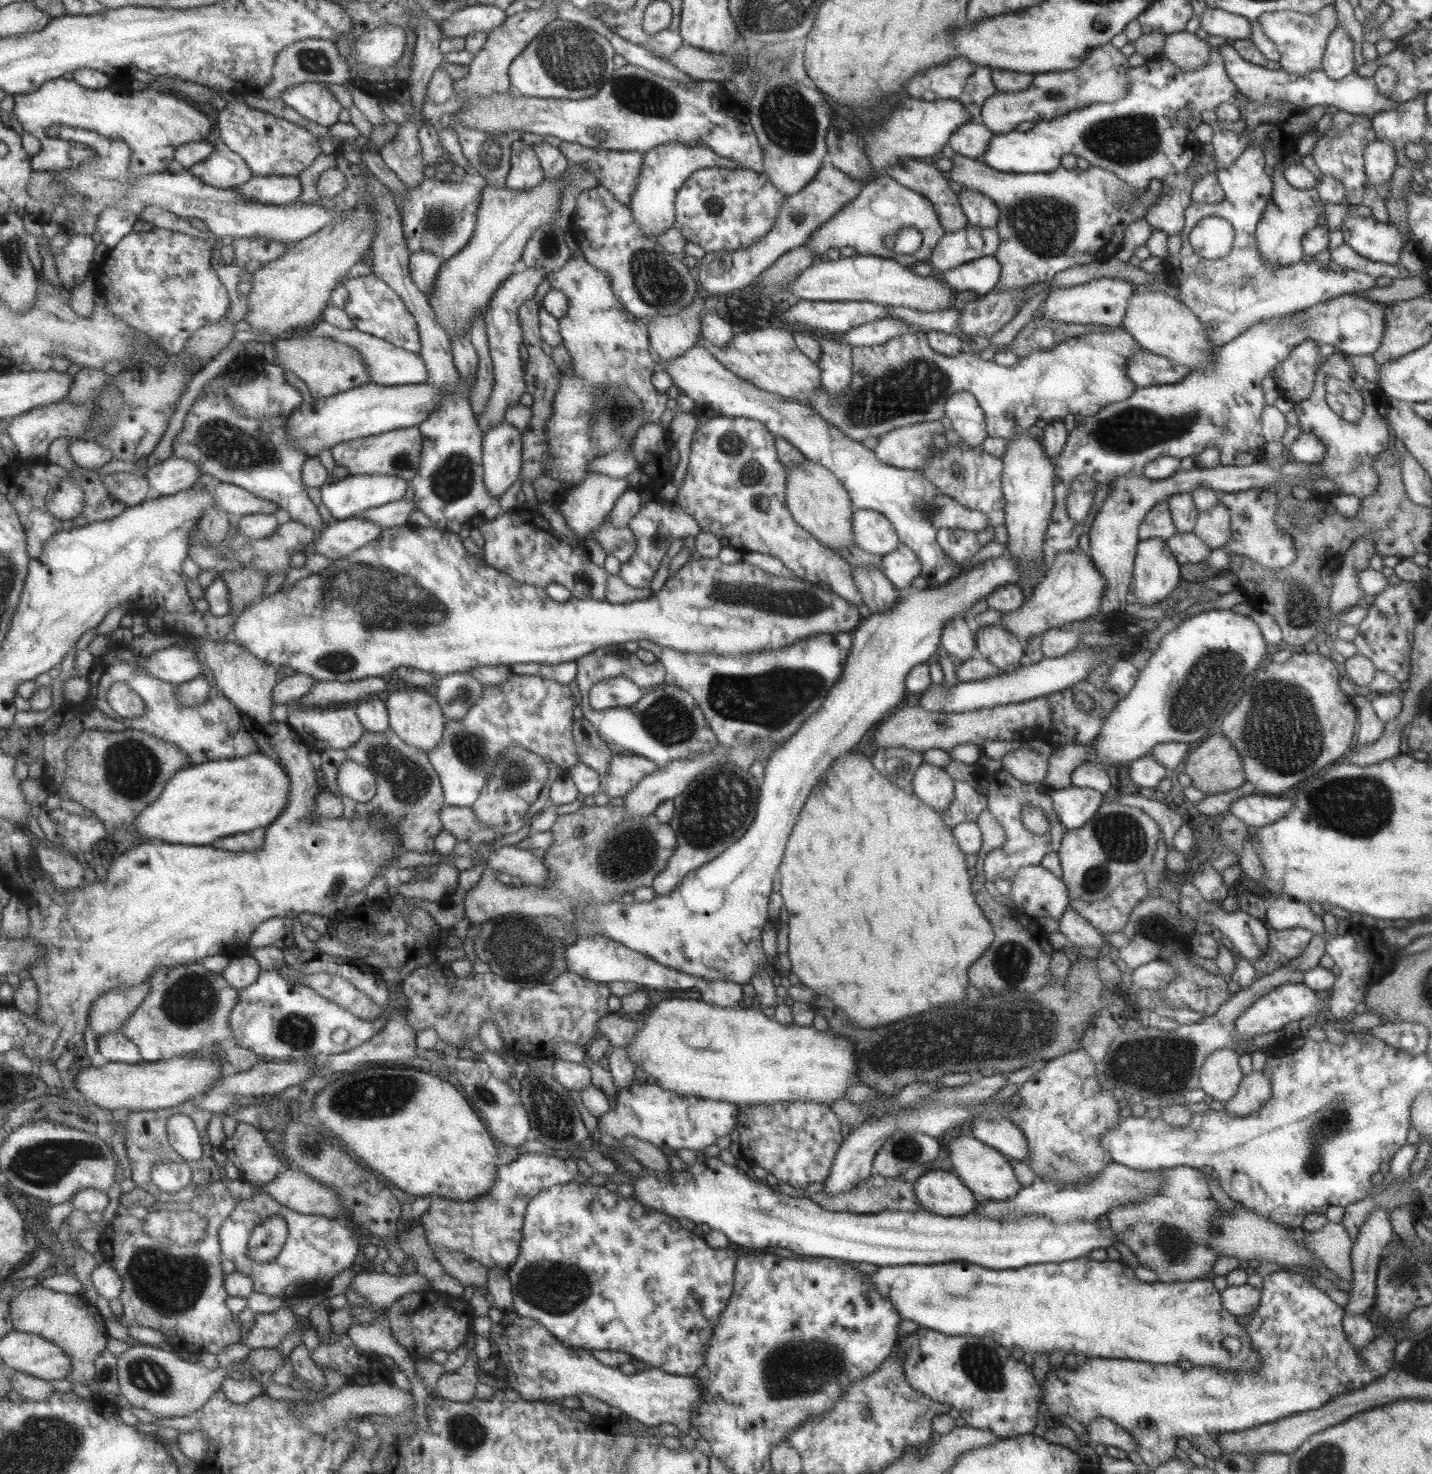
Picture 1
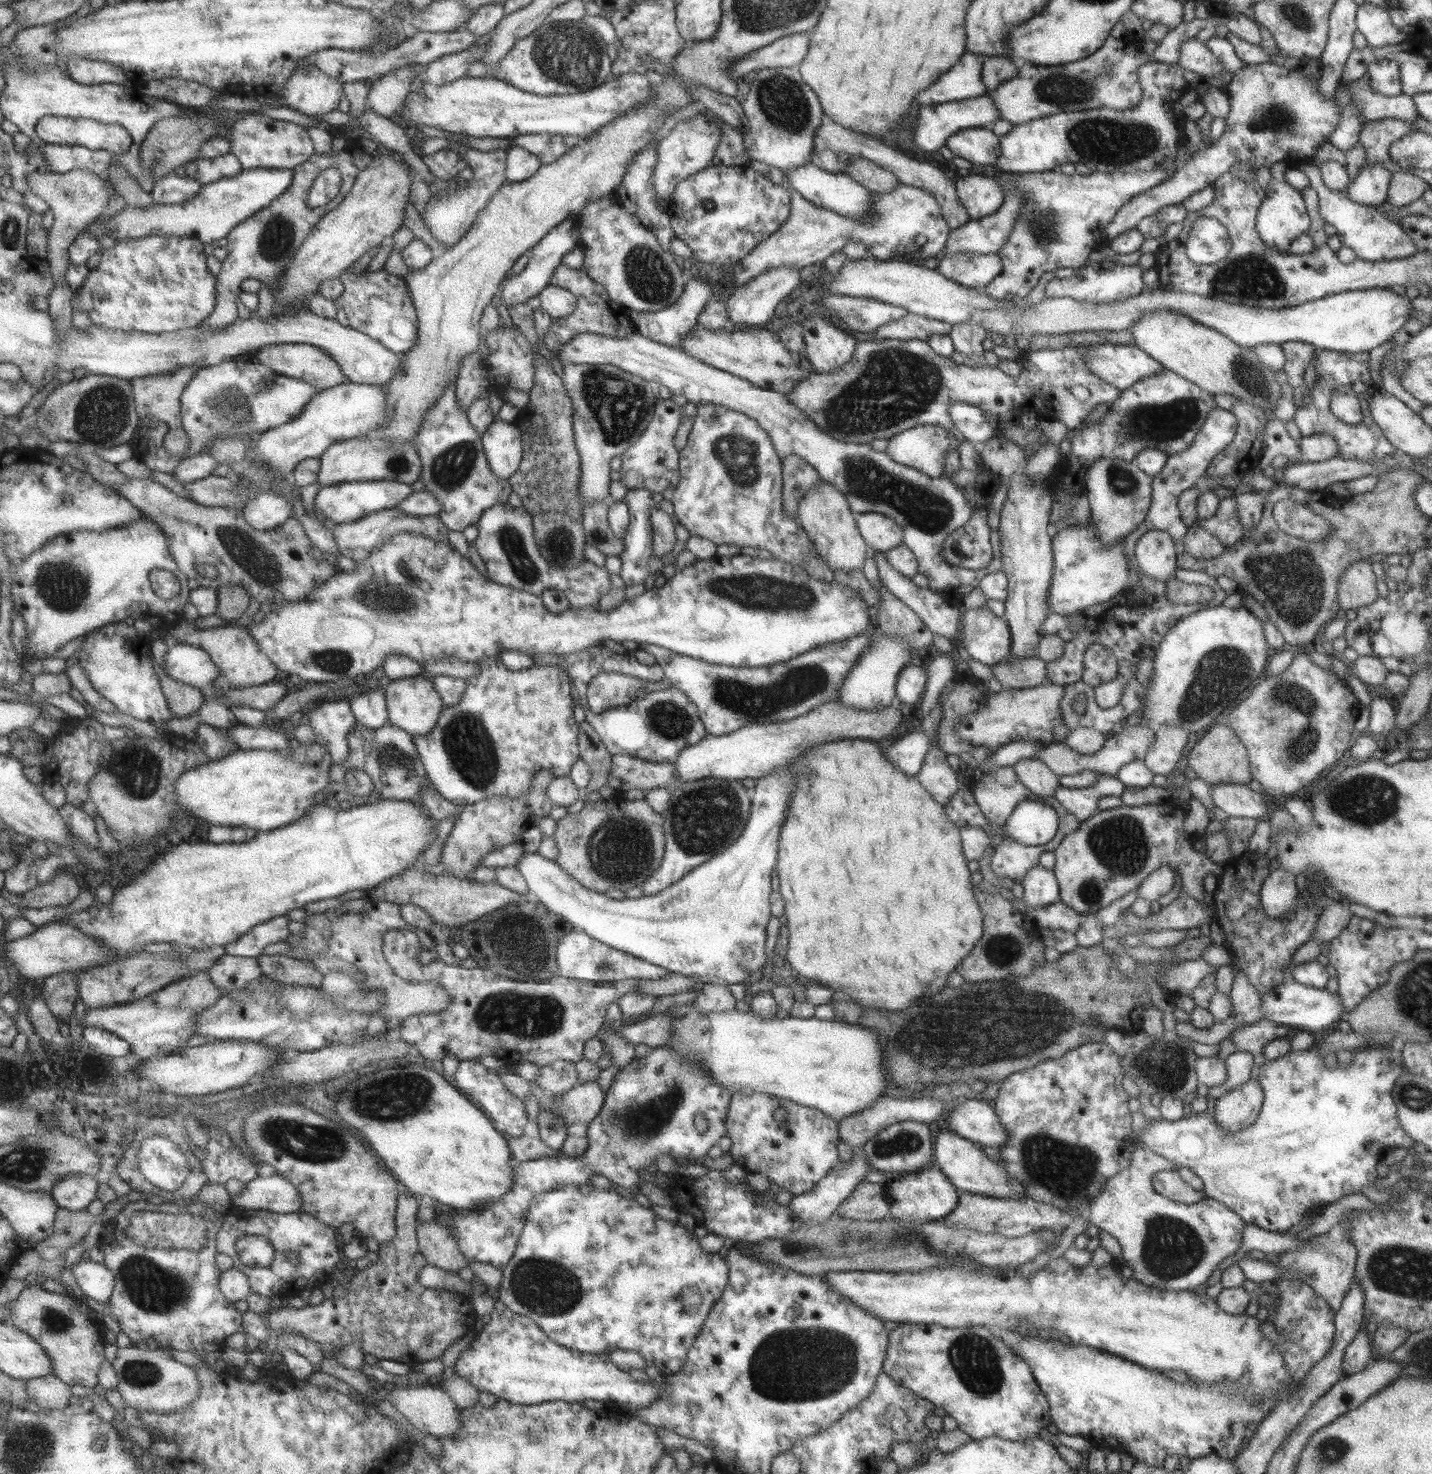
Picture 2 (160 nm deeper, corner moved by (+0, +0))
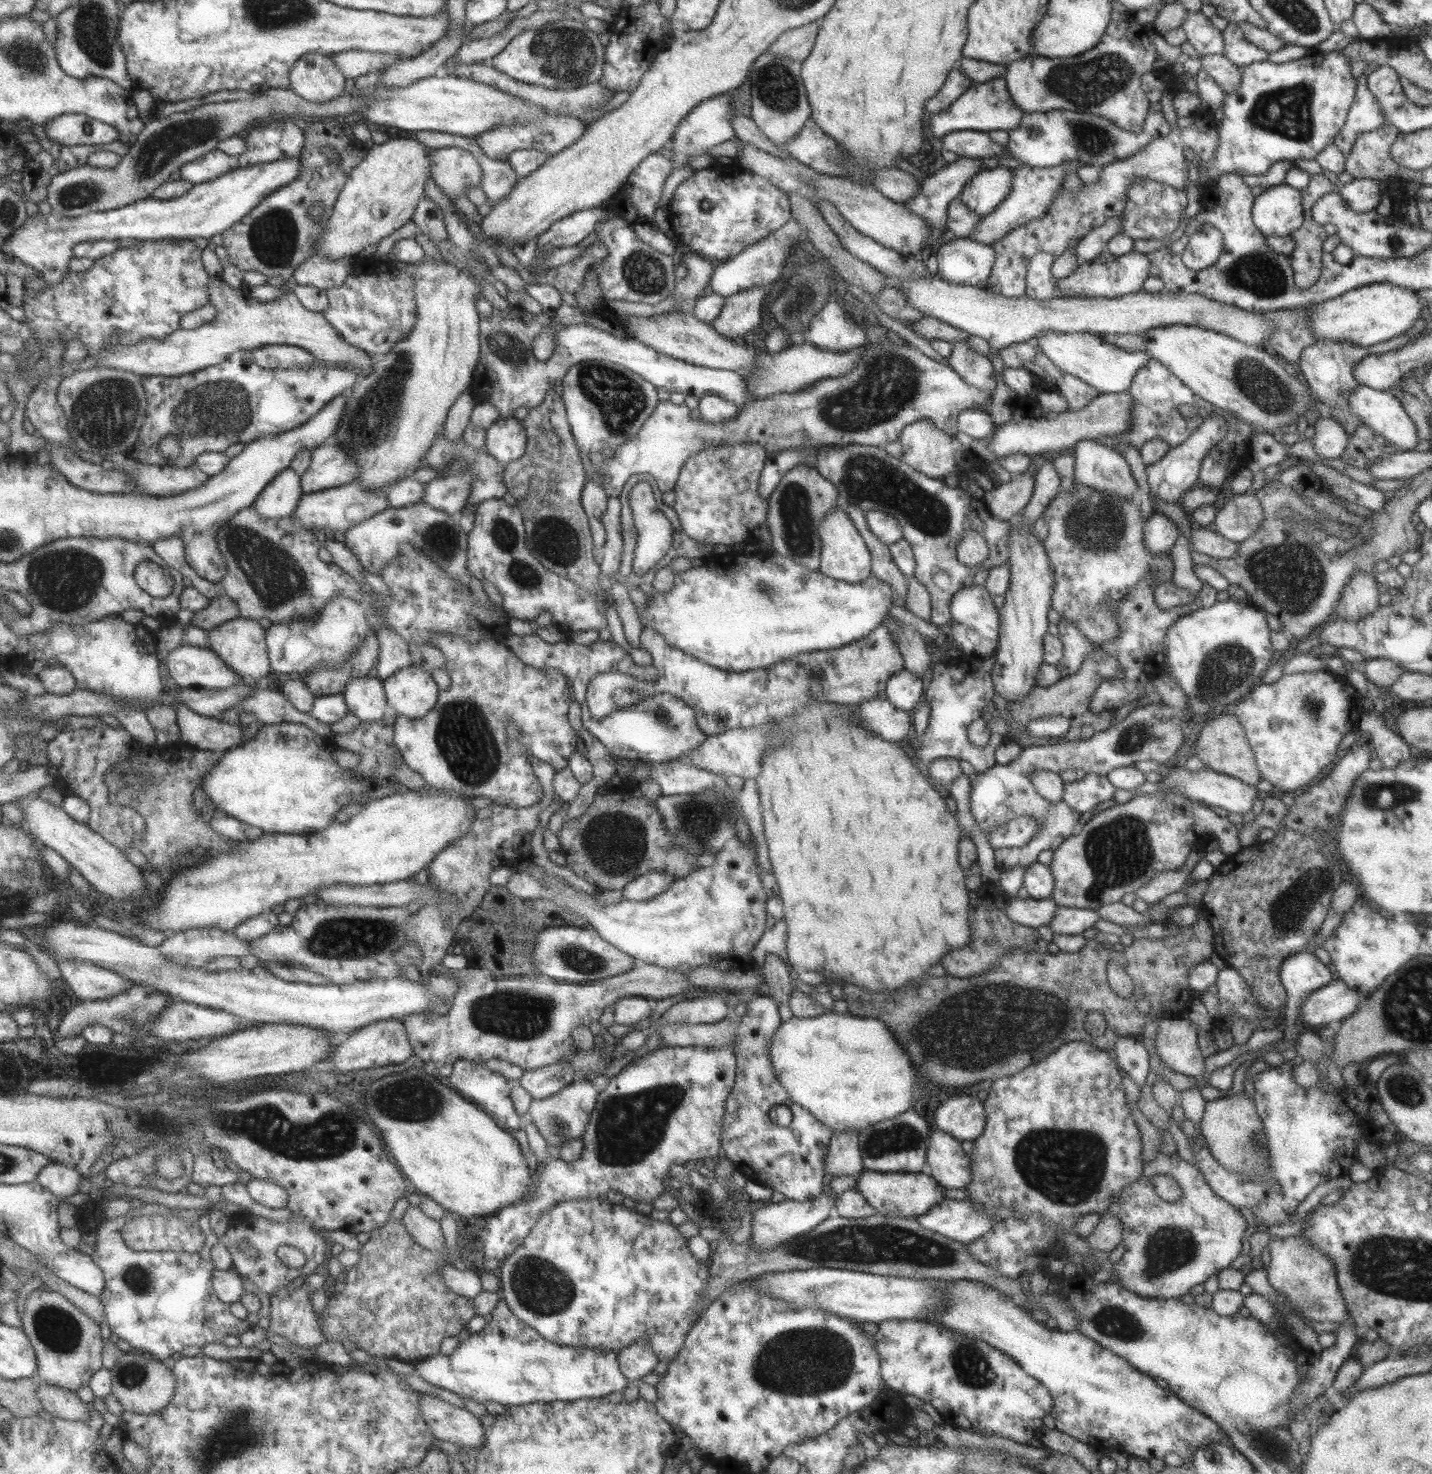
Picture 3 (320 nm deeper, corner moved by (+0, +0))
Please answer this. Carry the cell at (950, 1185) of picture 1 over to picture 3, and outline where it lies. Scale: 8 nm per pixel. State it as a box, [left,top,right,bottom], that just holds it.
[854,1169,944,1218]

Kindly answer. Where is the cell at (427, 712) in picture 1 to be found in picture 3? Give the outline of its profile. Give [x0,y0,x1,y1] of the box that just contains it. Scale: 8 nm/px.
[384,664,439,718]

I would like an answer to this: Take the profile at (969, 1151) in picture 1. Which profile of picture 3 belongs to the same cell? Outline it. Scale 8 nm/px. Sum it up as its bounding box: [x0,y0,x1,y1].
[925,1130,970,1189]

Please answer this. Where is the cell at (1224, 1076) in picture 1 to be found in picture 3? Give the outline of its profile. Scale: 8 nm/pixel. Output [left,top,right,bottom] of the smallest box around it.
[1152,1019,1204,1076]

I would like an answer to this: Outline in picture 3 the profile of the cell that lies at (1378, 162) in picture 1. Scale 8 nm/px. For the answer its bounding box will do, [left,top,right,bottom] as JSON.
[1339,178,1381,212]

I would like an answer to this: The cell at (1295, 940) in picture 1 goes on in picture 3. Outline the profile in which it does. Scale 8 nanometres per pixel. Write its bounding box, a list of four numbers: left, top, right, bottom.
[1199,828,1346,1010]

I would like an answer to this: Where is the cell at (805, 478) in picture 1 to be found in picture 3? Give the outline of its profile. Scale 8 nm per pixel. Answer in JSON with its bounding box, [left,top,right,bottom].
[817,506,871,584]

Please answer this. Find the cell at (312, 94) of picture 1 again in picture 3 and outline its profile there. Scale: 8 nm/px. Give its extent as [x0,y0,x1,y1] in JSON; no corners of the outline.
[290,54,347,103]

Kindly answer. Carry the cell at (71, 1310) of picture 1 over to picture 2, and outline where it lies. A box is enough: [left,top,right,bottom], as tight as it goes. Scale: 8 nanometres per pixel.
[9,1282,107,1389]

